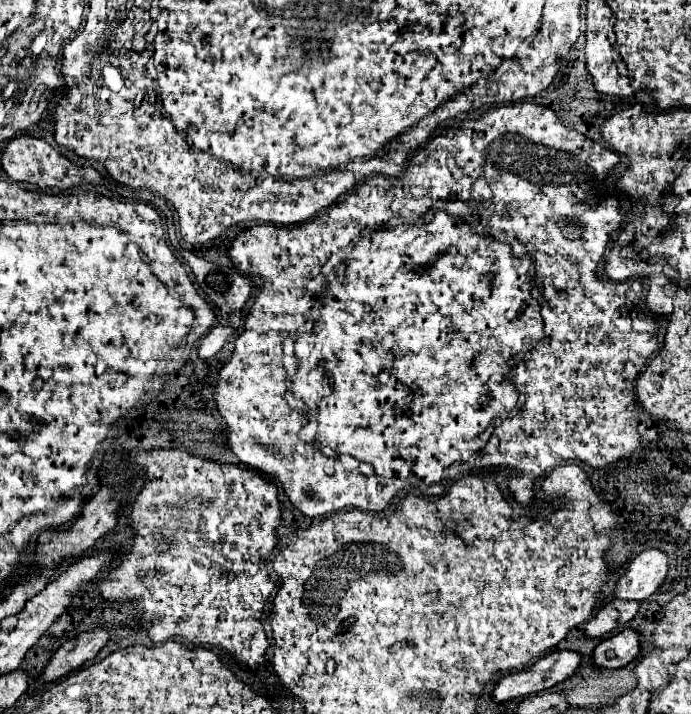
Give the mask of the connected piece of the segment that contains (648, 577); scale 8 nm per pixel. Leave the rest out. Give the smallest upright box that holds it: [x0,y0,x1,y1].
[615,550,669,600]

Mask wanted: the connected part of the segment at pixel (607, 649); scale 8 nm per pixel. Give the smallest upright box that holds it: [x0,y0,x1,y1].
[595,628,641,668]

